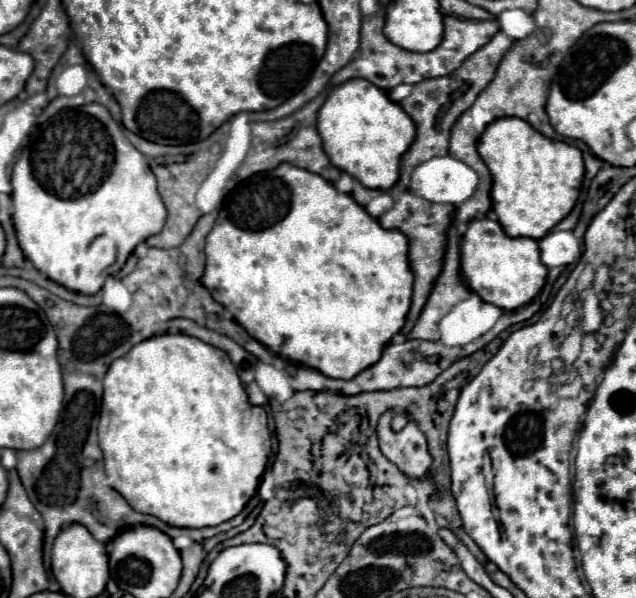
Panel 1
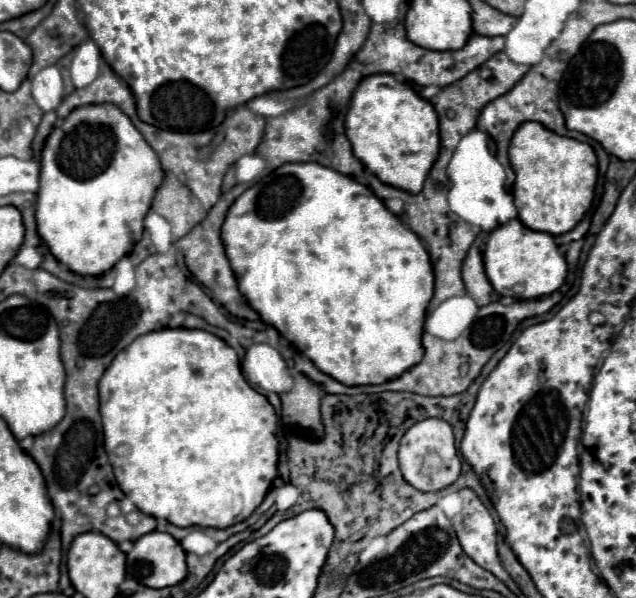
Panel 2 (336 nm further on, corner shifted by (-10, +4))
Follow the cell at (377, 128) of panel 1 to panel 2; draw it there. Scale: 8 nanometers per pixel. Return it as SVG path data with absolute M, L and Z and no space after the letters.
M390 74L366 76L352 94L346 112L346 136L354 156L372 170L380 182L418 194L424 180L438 158L438 116L432 104L420 98L406 82L398 82Z

